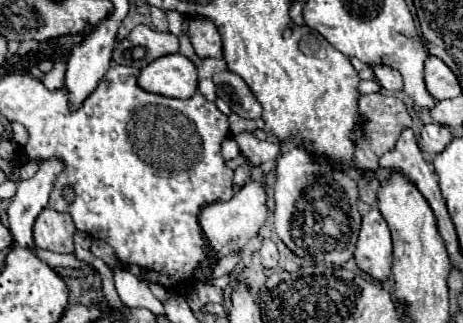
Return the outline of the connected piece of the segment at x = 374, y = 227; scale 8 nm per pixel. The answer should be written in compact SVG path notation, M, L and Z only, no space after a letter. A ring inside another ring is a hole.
M375 207L363 217L355 249L355 261L365 273L369 273L377 281L385 281L391 275L391 233L383 215Z

